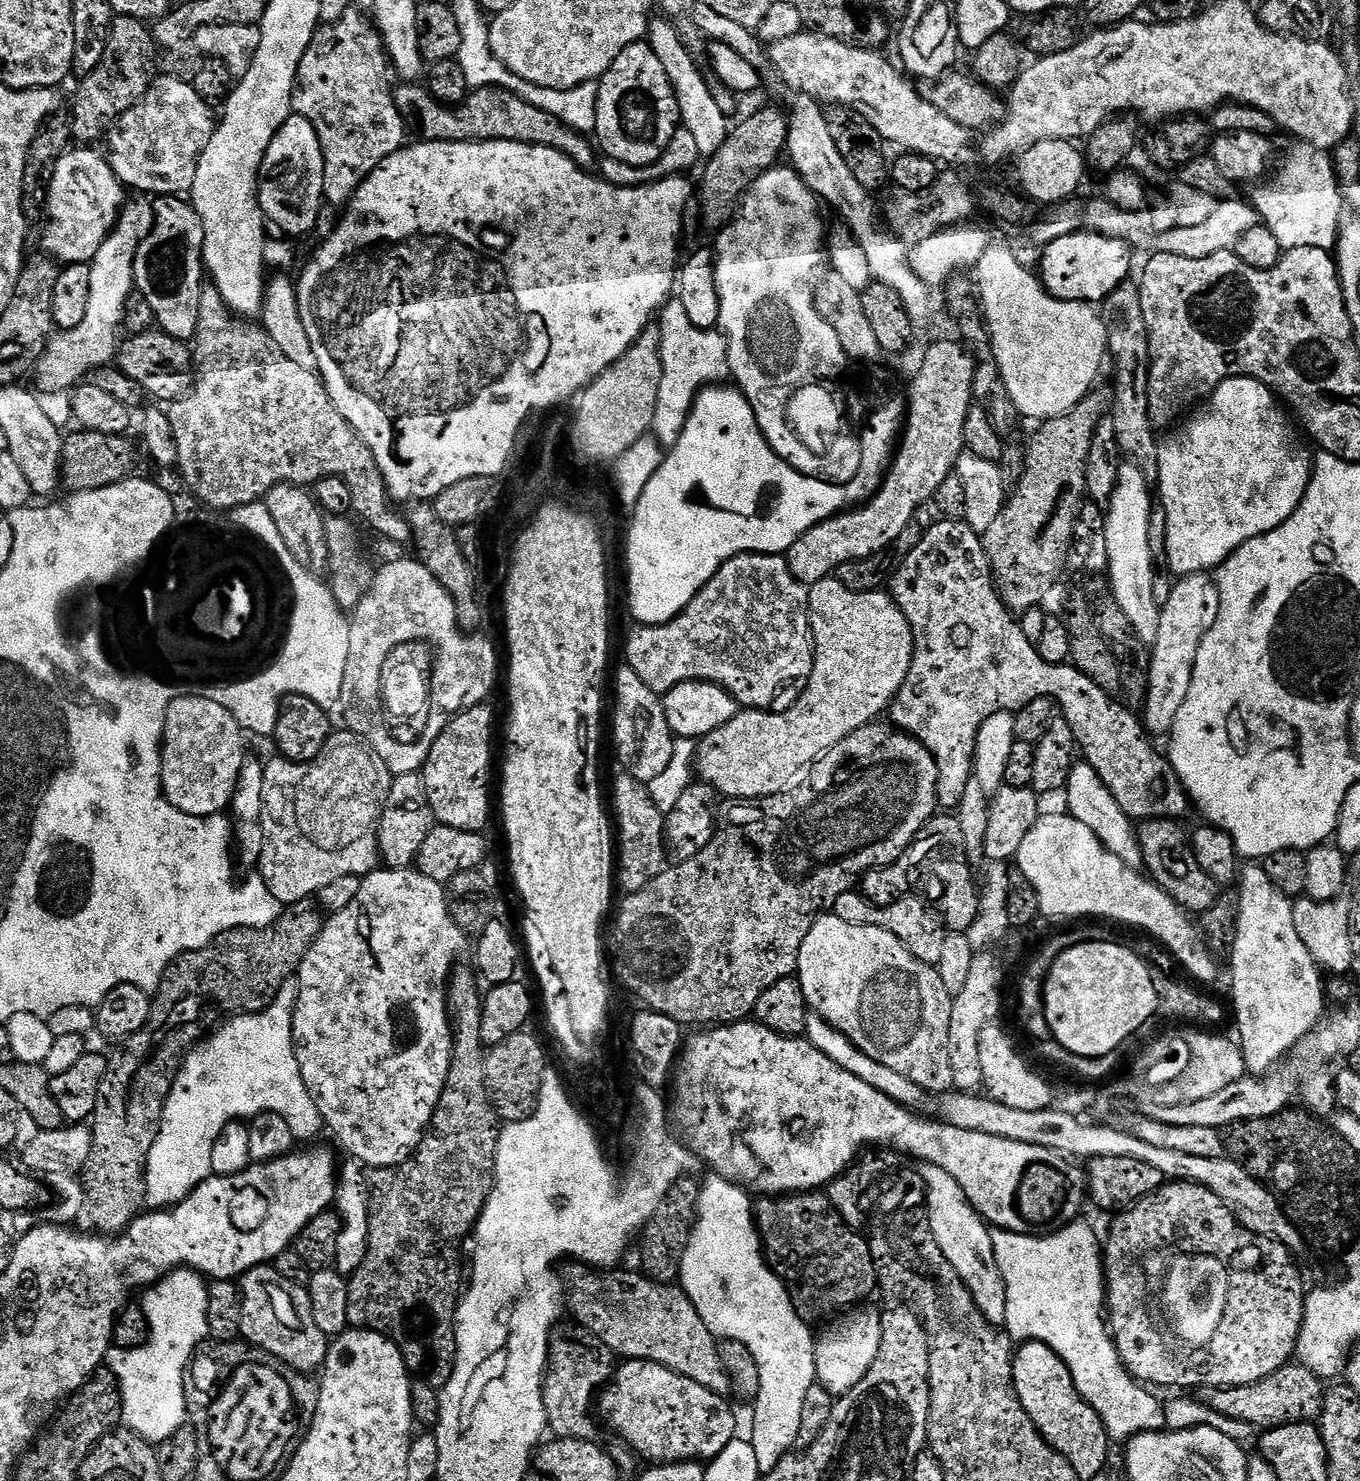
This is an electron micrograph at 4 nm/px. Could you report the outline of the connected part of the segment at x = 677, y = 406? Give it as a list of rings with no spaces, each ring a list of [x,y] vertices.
[[[688,320],[672,331],[670,337],[659,339],[658,347],[664,368],[664,388],[659,391],[658,410],[655,411],[654,422],[650,428],[654,431],[653,437],[660,446],[677,447],[678,440],[683,439],[689,427],[690,414],[692,412],[693,415],[700,393],[709,386],[725,383],[731,377],[729,346],[728,337],[723,331],[716,328],[697,328]]]

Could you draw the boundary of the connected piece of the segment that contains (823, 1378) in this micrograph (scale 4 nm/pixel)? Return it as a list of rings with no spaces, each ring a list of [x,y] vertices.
[[[852,1310],[841,1315],[824,1333],[819,1333],[816,1345],[816,1374],[819,1383],[829,1393],[847,1394],[864,1376],[871,1373],[873,1364],[881,1359],[883,1346],[882,1316],[876,1312]]]

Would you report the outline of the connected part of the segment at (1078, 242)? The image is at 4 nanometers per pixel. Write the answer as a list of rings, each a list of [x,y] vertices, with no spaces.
[[[1072,232],[1047,244],[1043,252],[1038,272],[1048,291],[1059,300],[1104,300],[1111,292],[1119,293],[1120,283],[1132,272],[1133,245],[1097,232]]]

